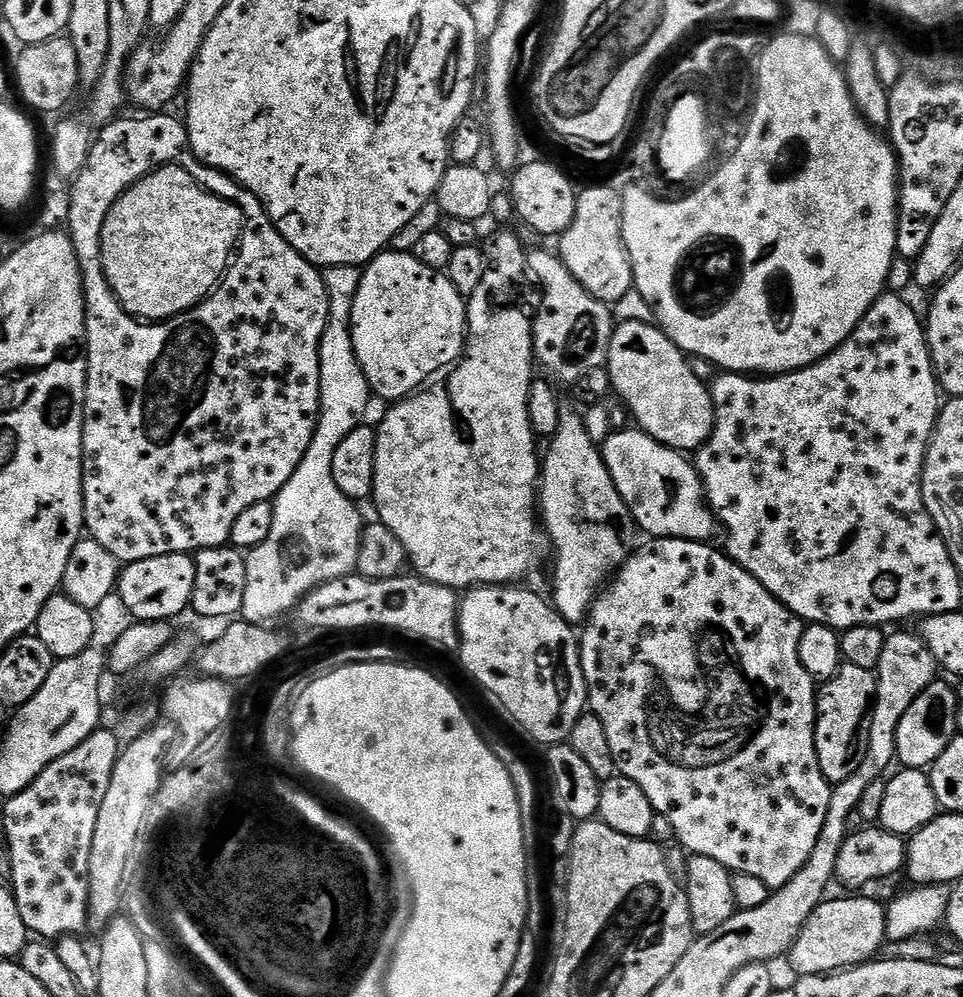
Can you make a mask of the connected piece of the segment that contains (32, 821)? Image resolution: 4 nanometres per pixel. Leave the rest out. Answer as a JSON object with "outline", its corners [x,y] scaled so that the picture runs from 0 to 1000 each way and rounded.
{"outline":[[[101,732],[72,755],[64,756],[50,768],[25,792],[3,803],[6,816],[6,841],[9,843],[12,875],[10,890],[17,901],[19,917],[27,925],[34,940],[57,945],[64,939],[84,938],[91,931],[91,870],[102,812],[110,792],[114,789],[120,762],[127,753],[127,743],[120,734]]]}

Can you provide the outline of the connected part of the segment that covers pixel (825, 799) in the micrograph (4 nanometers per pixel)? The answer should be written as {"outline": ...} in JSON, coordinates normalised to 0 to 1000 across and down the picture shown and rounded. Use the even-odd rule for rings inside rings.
{"outline":[[[695,538],[677,540],[672,544],[674,546],[666,545],[657,553],[656,558],[646,567],[634,585],[620,597],[611,612],[609,621],[605,623],[604,633],[601,635],[600,641],[602,643],[602,667],[606,673],[606,683],[611,689],[610,709],[619,717],[621,724],[625,724],[625,729],[629,731],[629,741],[633,743],[633,752],[638,756],[641,775],[654,780],[654,784],[660,784],[667,790],[667,796],[671,796],[671,800],[675,800],[678,814],[682,818],[692,820],[699,830],[699,840],[704,844],[705,850],[721,859],[741,861],[741,865],[750,865],[750,869],[754,869],[756,874],[761,877],[765,875],[780,877],[782,881],[795,885],[795,889],[800,893],[811,891],[816,889],[816,885],[820,885],[820,881],[825,881],[825,877],[829,877],[829,873],[833,873],[833,869],[837,869],[837,865],[849,845],[849,837],[854,837],[854,828],[858,825],[858,812],[862,812],[862,796],[865,791],[865,787],[860,785],[849,768],[849,756],[847,755],[847,696],[849,687],[847,683],[841,680],[841,676],[837,676],[837,668],[833,668],[833,660],[829,660],[829,644],[833,644],[833,636],[837,629],[836,623],[822,615],[811,602],[804,600],[804,596],[800,596],[800,592],[795,592],[795,588],[791,588],[791,584],[787,584],[787,580],[783,580],[778,574],[771,572],[771,568],[763,566],[747,549],[744,549],[745,551],[738,550],[740,548],[738,545],[726,542],[705,542]]]}

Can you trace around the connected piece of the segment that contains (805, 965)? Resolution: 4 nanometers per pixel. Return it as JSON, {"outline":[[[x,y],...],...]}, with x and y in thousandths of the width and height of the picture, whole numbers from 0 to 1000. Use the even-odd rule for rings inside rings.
{"outline":[[[881,897],[877,903],[857,902],[837,921],[829,941],[816,956],[816,963],[822,966],[828,980],[849,979],[870,975],[873,971],[885,971],[907,962],[917,952],[922,934],[919,908],[897,899],[901,897]]]}

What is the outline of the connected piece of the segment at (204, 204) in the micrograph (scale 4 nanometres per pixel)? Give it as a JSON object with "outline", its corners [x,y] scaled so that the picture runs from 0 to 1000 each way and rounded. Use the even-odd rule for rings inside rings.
{"outline":[[[163,169],[118,203],[106,227],[104,262],[116,294],[134,317],[146,323],[180,321],[205,309],[224,292],[243,260],[253,227],[253,216],[245,205],[215,193],[192,169]]]}

